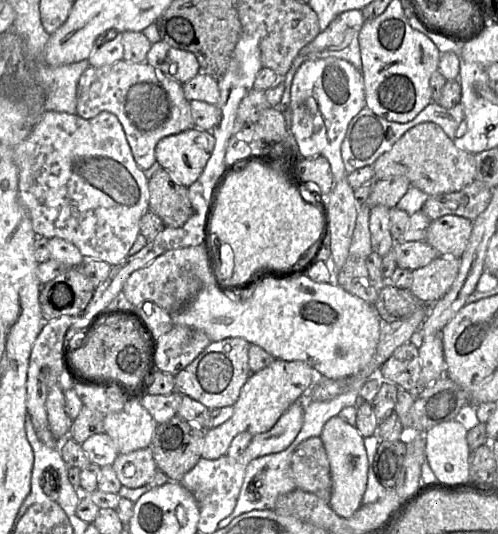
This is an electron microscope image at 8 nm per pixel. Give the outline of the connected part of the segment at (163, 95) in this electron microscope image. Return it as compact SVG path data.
M122 59L99 68L89 66L82 73L77 85L77 114L83 119L91 119L104 111L110 112L118 118L134 160L143 171L156 162L155 147L160 139L194 128L190 102L184 96L182 84L146 62L131 63Z

